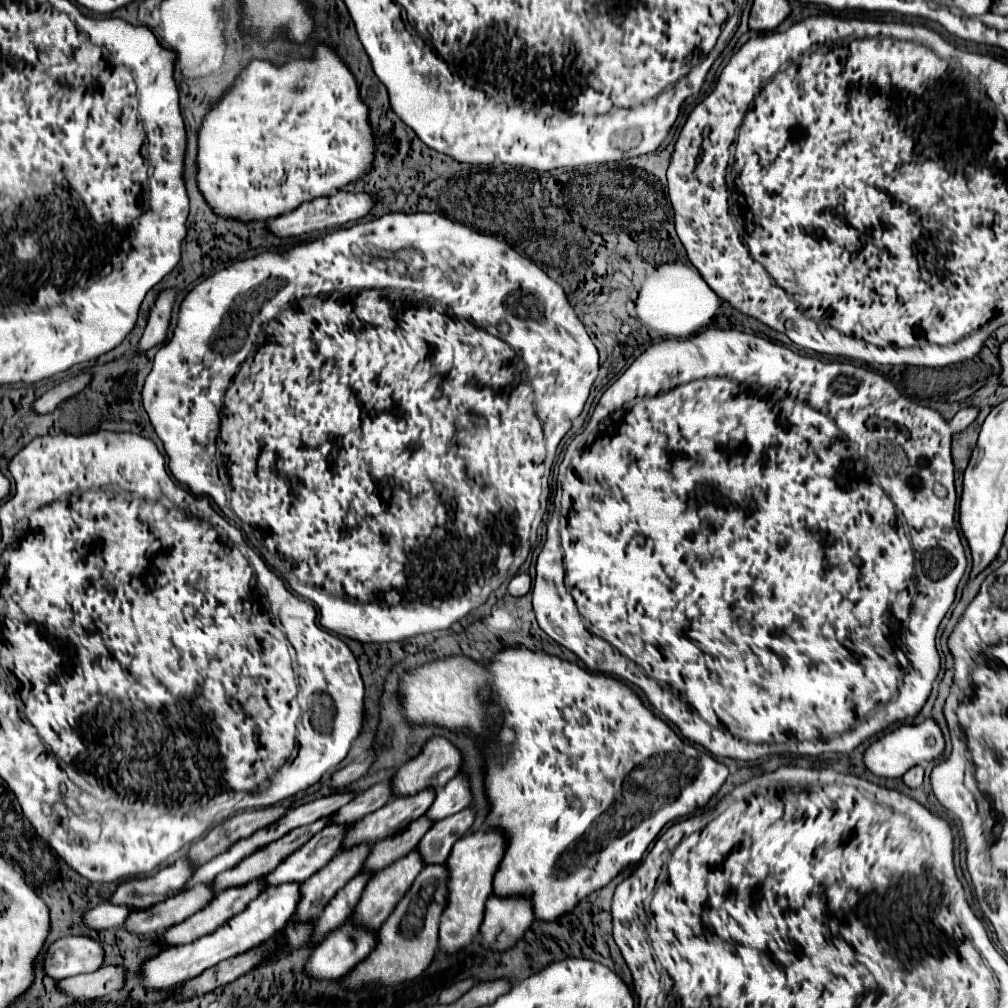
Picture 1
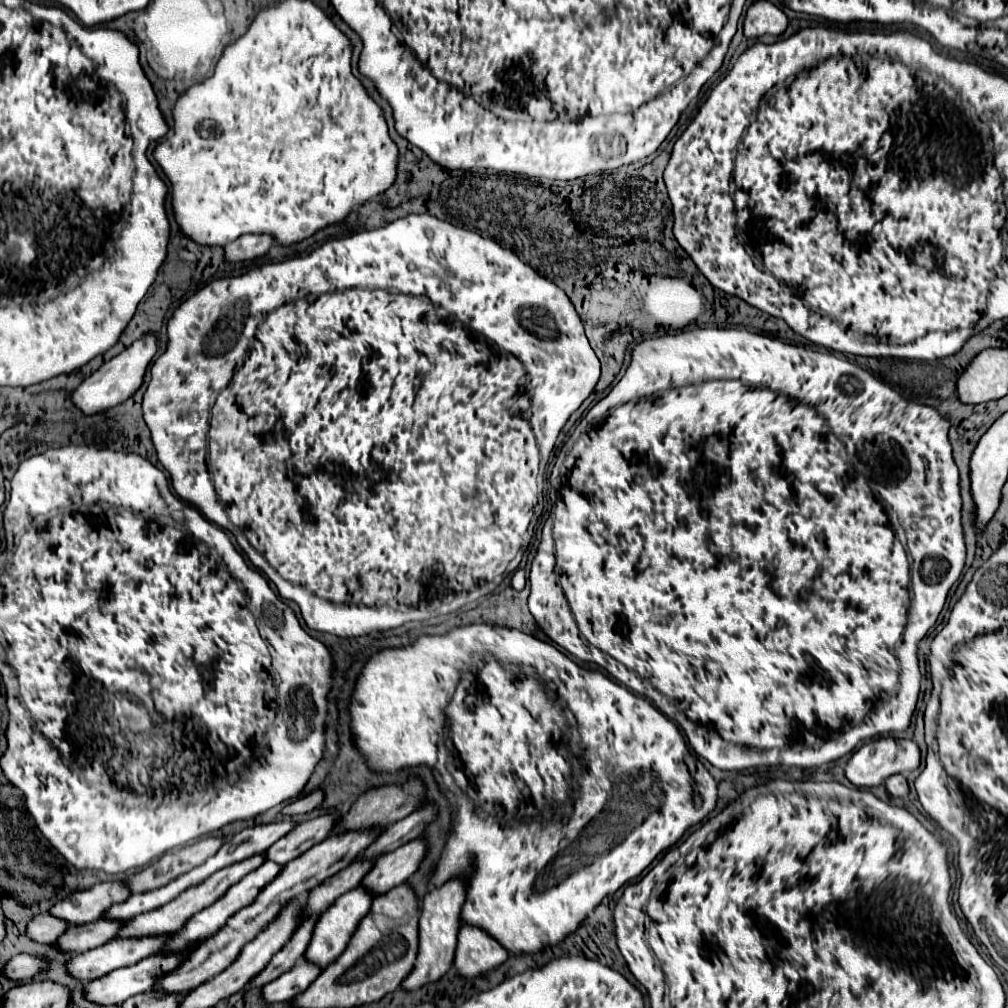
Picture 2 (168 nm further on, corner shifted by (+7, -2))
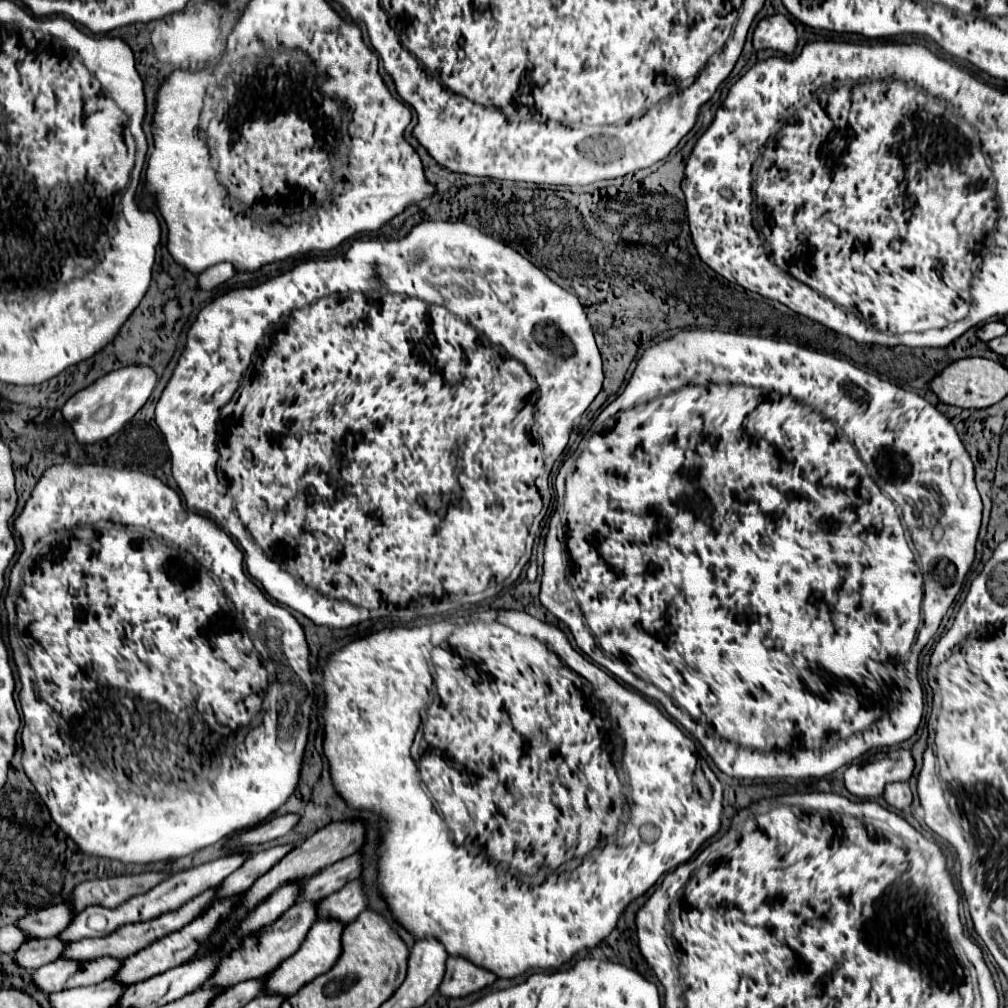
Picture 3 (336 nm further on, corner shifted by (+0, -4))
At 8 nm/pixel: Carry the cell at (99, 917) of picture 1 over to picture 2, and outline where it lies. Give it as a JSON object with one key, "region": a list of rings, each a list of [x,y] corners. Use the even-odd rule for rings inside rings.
{"region":[[[40,914],[30,920],[28,936],[36,942],[56,942],[58,936],[62,936],[68,928],[70,924],[62,922],[62,918],[54,918],[52,914]]]}

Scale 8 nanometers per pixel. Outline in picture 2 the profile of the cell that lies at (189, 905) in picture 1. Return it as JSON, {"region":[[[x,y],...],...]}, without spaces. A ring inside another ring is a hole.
{"region":[[[100,918],[96,922],[72,926],[64,936],[58,938],[58,946],[66,952],[86,952],[86,950],[98,948],[118,938],[118,926],[122,926],[122,922],[124,920]]]}

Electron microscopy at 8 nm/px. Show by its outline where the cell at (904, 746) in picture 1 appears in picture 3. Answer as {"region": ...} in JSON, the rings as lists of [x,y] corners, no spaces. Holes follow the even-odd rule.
{"region":[[[897,748],[891,750],[885,758],[873,760],[867,764],[851,764],[845,774],[843,782],[849,794],[857,798],[879,798],[883,794],[885,784],[889,782],[907,782],[913,774],[913,758],[909,750]]]}

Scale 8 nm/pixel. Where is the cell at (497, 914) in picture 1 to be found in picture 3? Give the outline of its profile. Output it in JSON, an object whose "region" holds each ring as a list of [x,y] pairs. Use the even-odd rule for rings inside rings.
{"region":[[[453,956],[445,964],[445,976],[439,986],[439,994],[447,998],[463,998],[493,984],[495,980],[495,974],[471,964],[465,958]]]}

